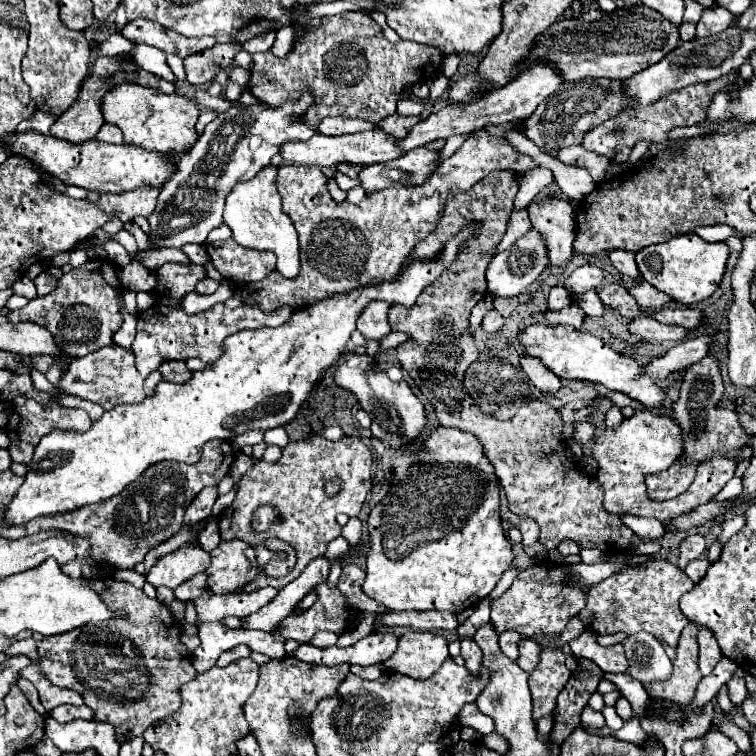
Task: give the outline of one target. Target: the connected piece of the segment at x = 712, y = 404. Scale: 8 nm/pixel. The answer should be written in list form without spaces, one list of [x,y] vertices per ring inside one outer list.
[[[714,356],[702,358],[700,362],[692,364],[686,370],[684,382],[680,388],[680,398],[670,406],[670,412],[672,412],[670,418],[682,428],[682,440],[684,440],[682,456],[666,472],[646,476],[644,482],[648,488],[648,496],[652,500],[668,500],[668,498],[680,496],[692,484],[696,476],[696,468],[702,462],[712,460],[714,456],[736,458],[738,462],[752,458],[752,446],[750,446],[752,434],[740,426],[740,418],[736,410],[718,406],[718,402],[722,400],[722,394],[724,394],[724,386],[720,378],[718,360]]]

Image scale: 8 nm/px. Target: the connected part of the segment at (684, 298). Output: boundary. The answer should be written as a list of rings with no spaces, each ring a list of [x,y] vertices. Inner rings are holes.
[[[692,234],[674,236],[664,244],[654,244],[636,254],[636,264],[646,282],[656,286],[680,304],[698,304],[710,298],[722,282],[730,248],[726,242],[706,242]]]

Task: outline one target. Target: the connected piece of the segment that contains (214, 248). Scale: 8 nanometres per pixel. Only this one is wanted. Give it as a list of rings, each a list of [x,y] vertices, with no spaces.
[[[228,238],[224,242],[206,244],[206,250],[214,262],[214,268],[226,280],[234,280],[234,282],[236,280],[261,281],[276,266],[276,256],[272,256],[272,252],[244,248],[244,246],[236,244],[232,238]]]

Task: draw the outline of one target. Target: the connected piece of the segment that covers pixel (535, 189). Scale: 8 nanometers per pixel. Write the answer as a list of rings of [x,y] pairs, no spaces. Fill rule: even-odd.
[[[534,168],[532,172],[523,172],[519,174],[519,190],[514,200],[515,210],[527,208],[528,204],[536,198],[536,194],[554,182],[554,176],[547,168]]]

